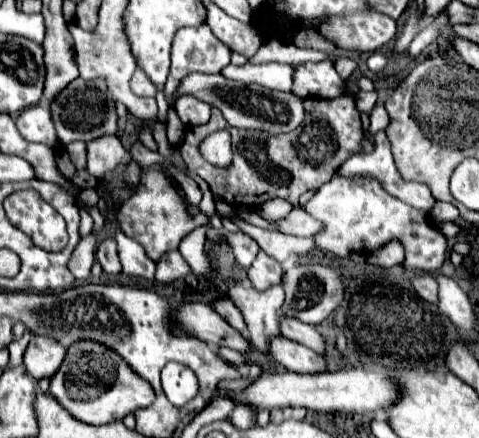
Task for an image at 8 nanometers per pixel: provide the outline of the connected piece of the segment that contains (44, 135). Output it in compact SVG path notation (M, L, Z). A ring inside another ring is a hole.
M46 104L30 106L30 110L24 110L16 118L16 126L18 126L24 140L42 142L54 150L60 148L58 138L56 138L56 130L54 130L54 122L52 122L52 114Z

